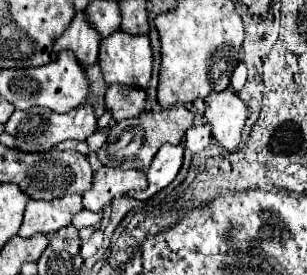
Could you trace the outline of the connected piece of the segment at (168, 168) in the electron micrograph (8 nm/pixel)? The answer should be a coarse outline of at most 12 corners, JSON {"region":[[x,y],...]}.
{"region":[[164,144],[146,178],[148,188],[128,192],[130,198],[148,200],[166,188],[182,166],[184,146]]}

